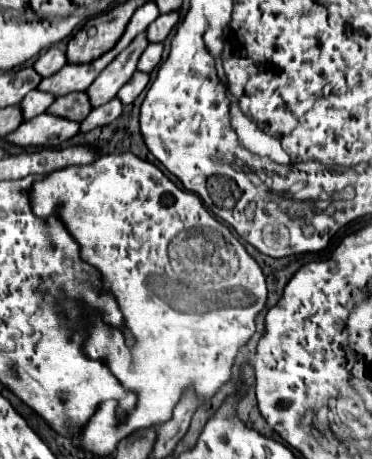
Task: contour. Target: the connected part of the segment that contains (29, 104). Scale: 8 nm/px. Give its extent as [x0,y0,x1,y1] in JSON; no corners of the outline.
[19,90,57,120]

